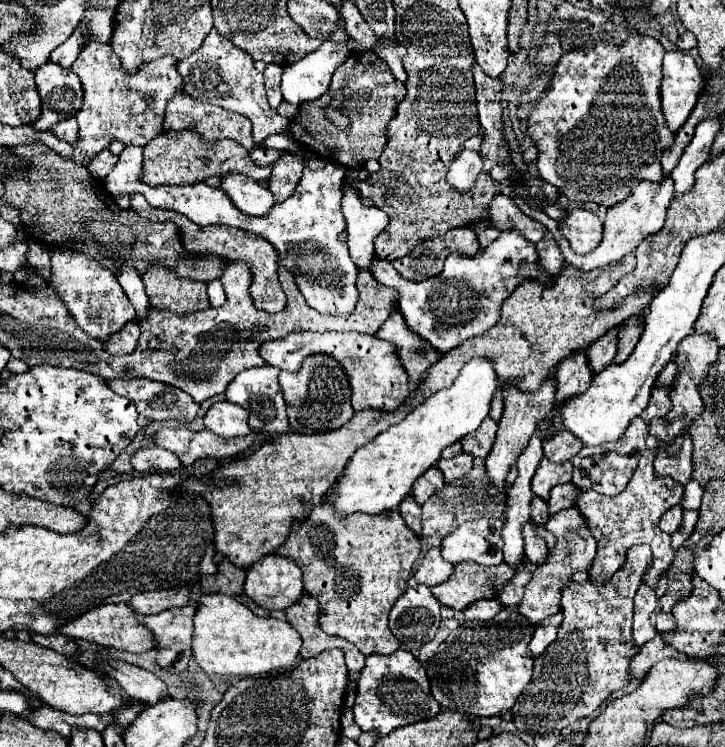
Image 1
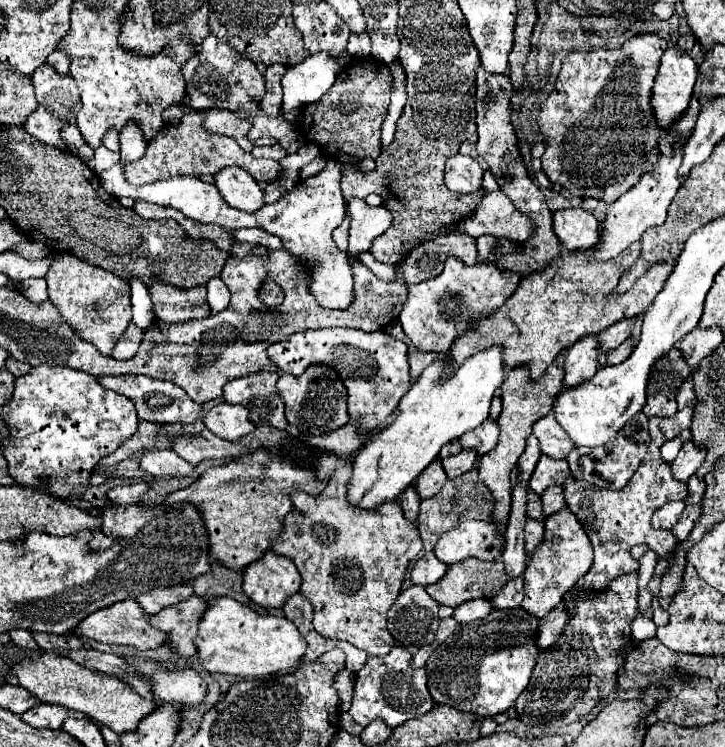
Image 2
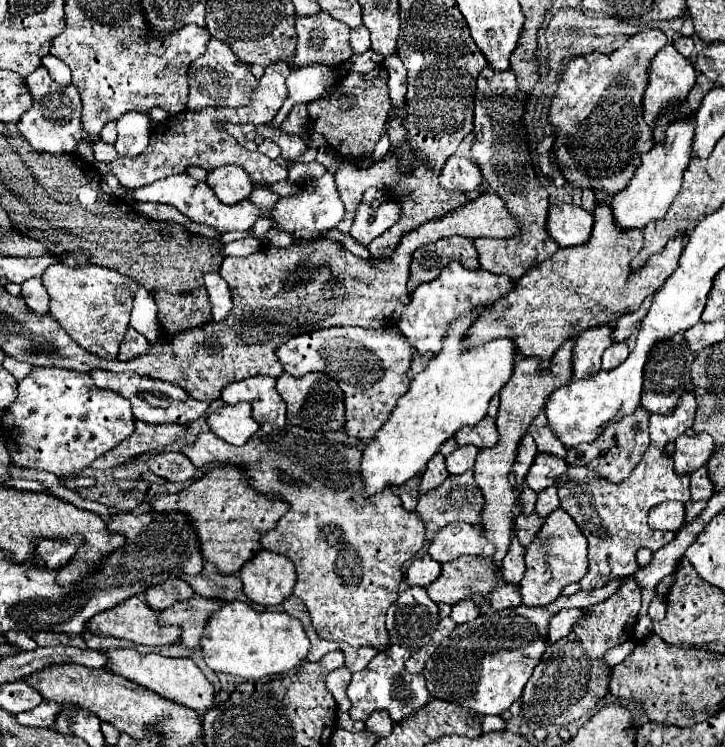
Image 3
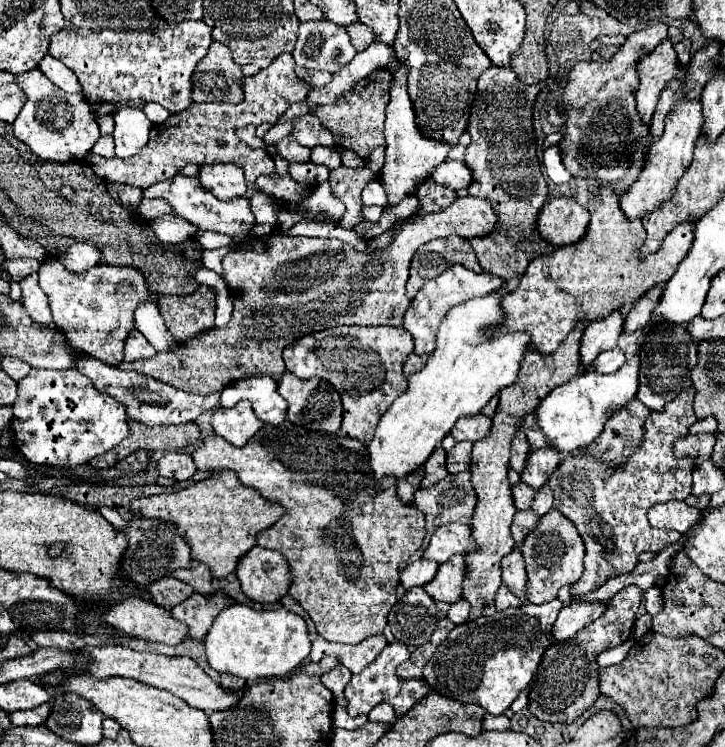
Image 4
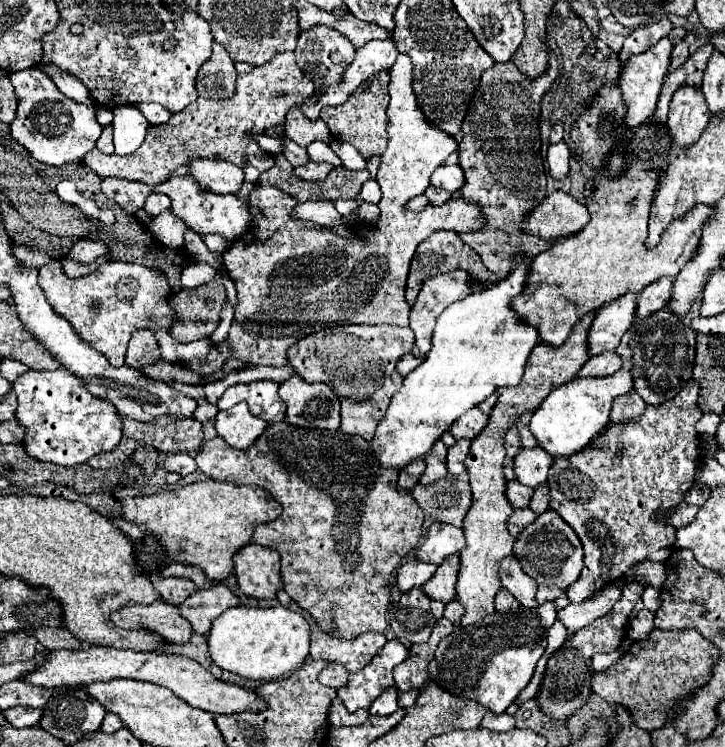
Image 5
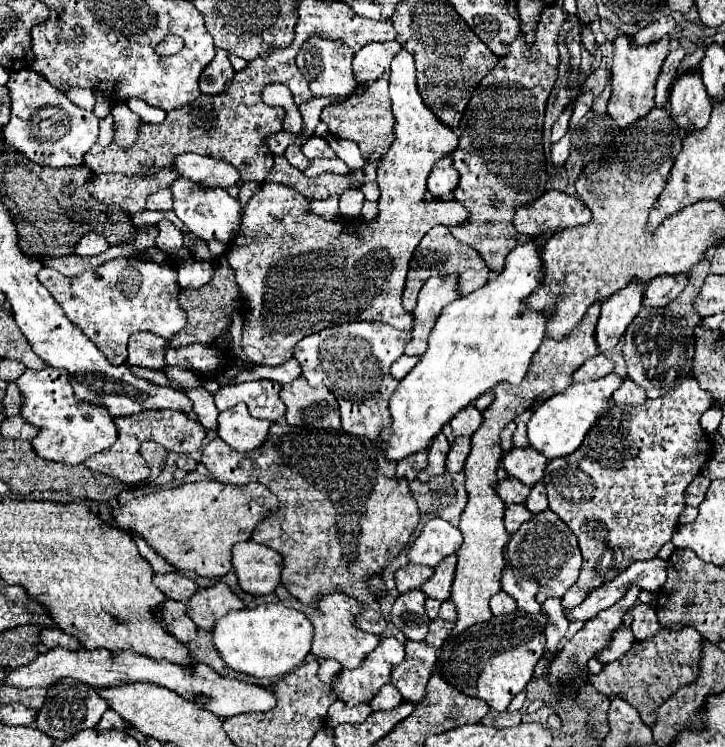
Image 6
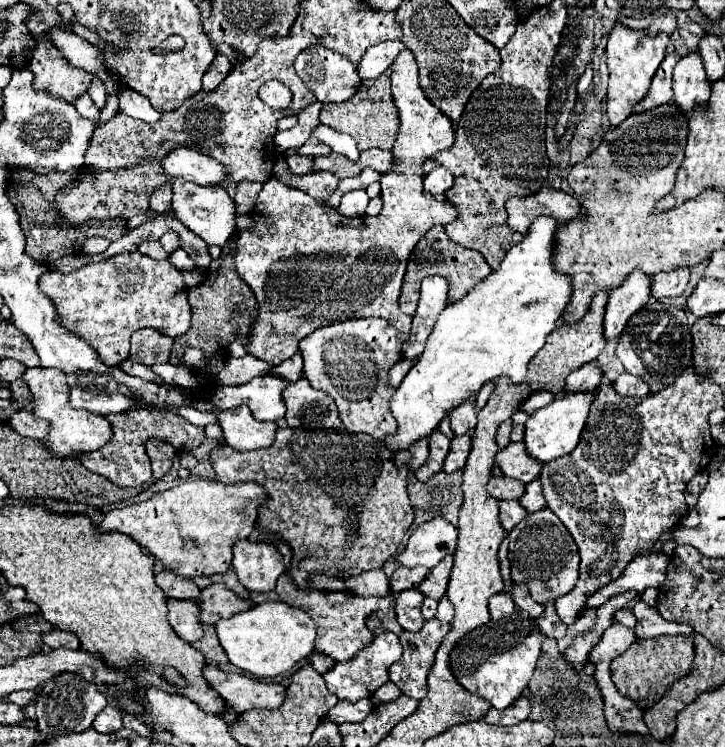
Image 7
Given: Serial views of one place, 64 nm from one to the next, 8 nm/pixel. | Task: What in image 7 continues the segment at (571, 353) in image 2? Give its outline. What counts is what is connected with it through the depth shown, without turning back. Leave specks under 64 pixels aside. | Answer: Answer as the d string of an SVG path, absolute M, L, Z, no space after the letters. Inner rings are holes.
M634 270L626 282L608 294L606 314L604 314L604 338L618 338L638 308L642 308L650 300L650 278Z

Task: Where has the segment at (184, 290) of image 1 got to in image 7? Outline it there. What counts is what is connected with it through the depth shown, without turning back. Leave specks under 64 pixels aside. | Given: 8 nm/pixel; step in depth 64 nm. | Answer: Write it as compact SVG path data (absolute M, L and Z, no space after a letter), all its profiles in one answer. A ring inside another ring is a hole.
M236 236L228 240L228 244L222 248L222 256L218 260L212 260L210 272L204 278L204 282L186 290L186 296L190 300L190 310L192 310L192 326L190 326L190 332L174 338L170 364L174 366L180 364L180 356L186 346L196 346L196 348L208 350L210 356L216 356L216 352L222 352L222 354L228 352L226 346L230 346L230 342L234 342L236 338L242 346L248 344L248 336L258 318L258 304L256 304L256 298L252 296L252 290L246 284L242 284L234 268L234 250L236 250L234 244L236 244Z

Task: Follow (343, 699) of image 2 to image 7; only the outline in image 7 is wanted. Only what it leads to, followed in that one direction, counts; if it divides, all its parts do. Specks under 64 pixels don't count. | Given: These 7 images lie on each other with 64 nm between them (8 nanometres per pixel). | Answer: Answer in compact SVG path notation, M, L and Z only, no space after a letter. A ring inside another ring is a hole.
M318 652L312 654L310 662L312 662L312 666L316 668L318 674L326 674L328 668L332 668L332 664L334 664L334 660L330 656L324 656L324 654L318 654Z

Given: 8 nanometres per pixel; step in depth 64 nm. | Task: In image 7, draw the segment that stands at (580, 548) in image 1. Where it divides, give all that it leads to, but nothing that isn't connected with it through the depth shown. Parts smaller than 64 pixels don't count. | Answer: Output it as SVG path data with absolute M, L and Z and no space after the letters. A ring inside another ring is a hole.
M538 510L528 514L510 534L508 534L508 558L512 564L512 580L524 582L530 588L530 594L536 602L544 604L546 600L556 600L568 594L578 580L578 548L568 528L560 522L560 518L550 510Z

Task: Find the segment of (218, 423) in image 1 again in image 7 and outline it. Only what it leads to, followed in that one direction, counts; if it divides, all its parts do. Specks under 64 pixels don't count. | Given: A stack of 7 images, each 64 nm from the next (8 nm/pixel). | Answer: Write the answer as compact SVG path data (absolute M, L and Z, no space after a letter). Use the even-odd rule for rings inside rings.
M246 406L218 412L224 442L234 450L258 450L268 448L274 440L276 422L260 422Z

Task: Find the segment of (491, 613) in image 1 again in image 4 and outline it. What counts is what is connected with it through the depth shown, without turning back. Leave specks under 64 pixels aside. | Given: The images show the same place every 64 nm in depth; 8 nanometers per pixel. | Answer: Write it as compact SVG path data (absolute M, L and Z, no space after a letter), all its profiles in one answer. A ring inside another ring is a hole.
M464 598L458 600L456 604L450 606L448 618L450 618L454 624L464 624L464 622L470 618L470 604L468 604Z

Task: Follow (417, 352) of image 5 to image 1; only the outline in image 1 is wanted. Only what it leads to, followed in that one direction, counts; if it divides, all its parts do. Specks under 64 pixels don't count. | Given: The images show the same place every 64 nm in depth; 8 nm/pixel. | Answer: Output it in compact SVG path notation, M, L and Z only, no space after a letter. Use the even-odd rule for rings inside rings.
M502 232L488 248L478 250L474 256L452 252L446 258L444 270L424 282L404 280L386 260L376 260L372 274L380 284L396 288L400 294L398 308L404 314L408 328L440 352L450 352L464 340L486 332L492 324L498 324L502 302L522 282L536 280L542 282L542 286L554 286L554 276L538 266L538 252L534 244L524 236L518 236L518 232Z

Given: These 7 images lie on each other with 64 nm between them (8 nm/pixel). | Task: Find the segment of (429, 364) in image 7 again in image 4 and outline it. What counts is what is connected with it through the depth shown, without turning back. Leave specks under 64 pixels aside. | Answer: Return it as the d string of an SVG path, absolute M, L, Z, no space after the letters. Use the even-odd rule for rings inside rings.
M504 290L454 306L438 328L438 346L426 366L408 378L408 388L382 416L372 442L368 464L376 480L384 476L402 478L420 468L440 446L458 418L476 416L502 388L518 378L520 362L528 350L530 336L524 332L484 336L484 328L502 324L500 298Z

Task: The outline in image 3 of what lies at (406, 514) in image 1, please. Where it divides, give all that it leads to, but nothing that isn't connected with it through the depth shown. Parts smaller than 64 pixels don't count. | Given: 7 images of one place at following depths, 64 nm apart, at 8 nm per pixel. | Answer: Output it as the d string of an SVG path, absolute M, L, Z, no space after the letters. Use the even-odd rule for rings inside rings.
M414 476L414 480L408 480L408 484L402 484L402 486L396 488L396 494L400 496L400 500L402 500L406 510L416 510L418 484L420 484L420 476Z

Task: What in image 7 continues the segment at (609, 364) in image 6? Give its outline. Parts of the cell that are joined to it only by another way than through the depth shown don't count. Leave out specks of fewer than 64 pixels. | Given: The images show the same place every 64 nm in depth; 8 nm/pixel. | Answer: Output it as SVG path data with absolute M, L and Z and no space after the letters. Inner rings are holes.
M592 360L590 364L584 364L582 368L574 370L570 376L568 376L568 384L566 384L566 390L568 392L580 392L580 390L594 390L600 380L602 380L602 368L596 360Z

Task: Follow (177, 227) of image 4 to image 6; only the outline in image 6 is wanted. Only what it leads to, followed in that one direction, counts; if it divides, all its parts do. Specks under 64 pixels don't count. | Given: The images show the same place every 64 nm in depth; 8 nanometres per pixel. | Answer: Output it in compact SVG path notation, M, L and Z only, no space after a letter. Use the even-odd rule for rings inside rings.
M162 219L157 224L158 236L156 238L156 246L165 252L176 252L184 246L184 236L182 232L170 222L168 219Z

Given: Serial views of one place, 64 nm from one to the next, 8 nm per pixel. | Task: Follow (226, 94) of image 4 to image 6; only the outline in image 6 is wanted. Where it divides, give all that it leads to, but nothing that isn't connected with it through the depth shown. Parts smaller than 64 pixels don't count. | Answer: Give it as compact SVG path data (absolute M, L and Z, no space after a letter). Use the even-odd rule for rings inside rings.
M216 48L214 60L204 68L200 76L200 92L208 96L222 94L230 86L232 78L234 78L234 68L228 60L228 52L222 48Z

